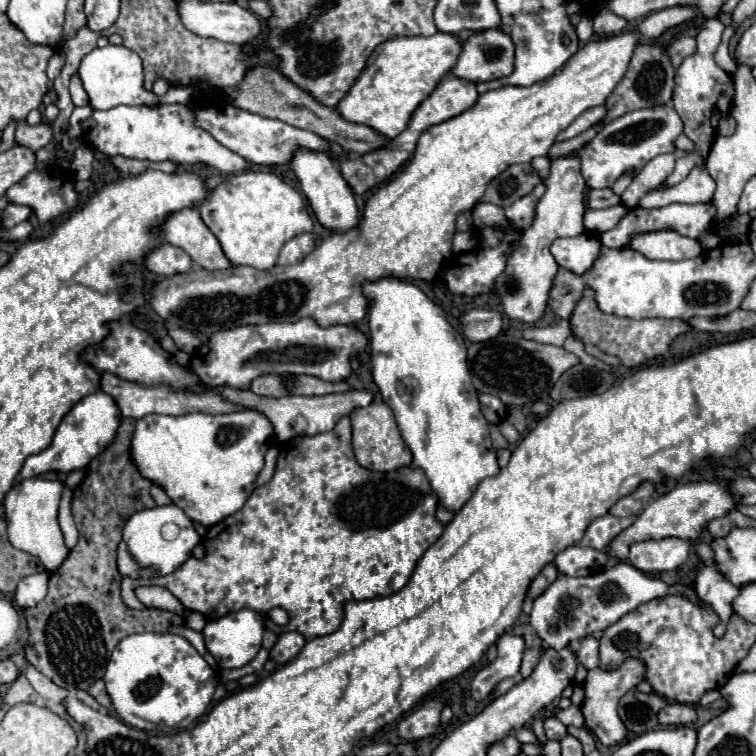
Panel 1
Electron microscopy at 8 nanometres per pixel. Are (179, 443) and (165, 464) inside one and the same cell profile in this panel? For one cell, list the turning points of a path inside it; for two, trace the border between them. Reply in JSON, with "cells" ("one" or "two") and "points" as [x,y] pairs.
{"cells":"one","points":[[181,455]]}

